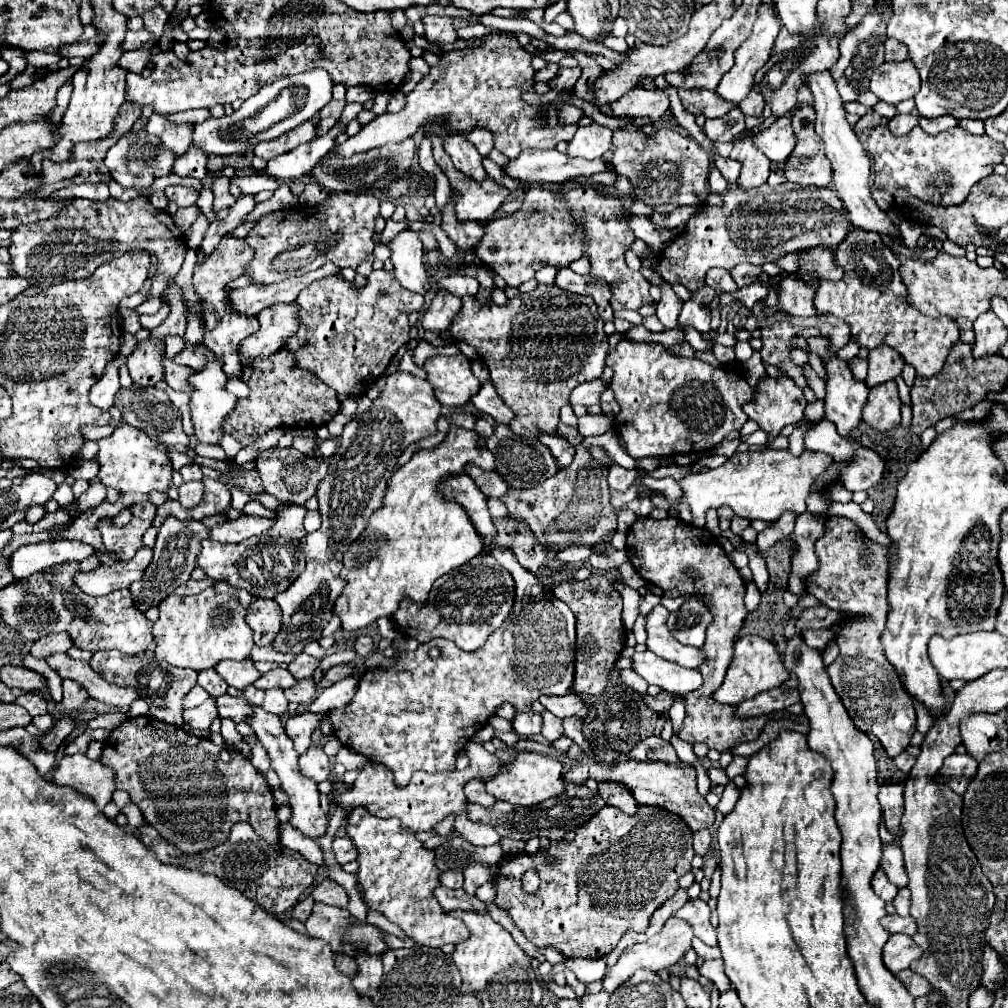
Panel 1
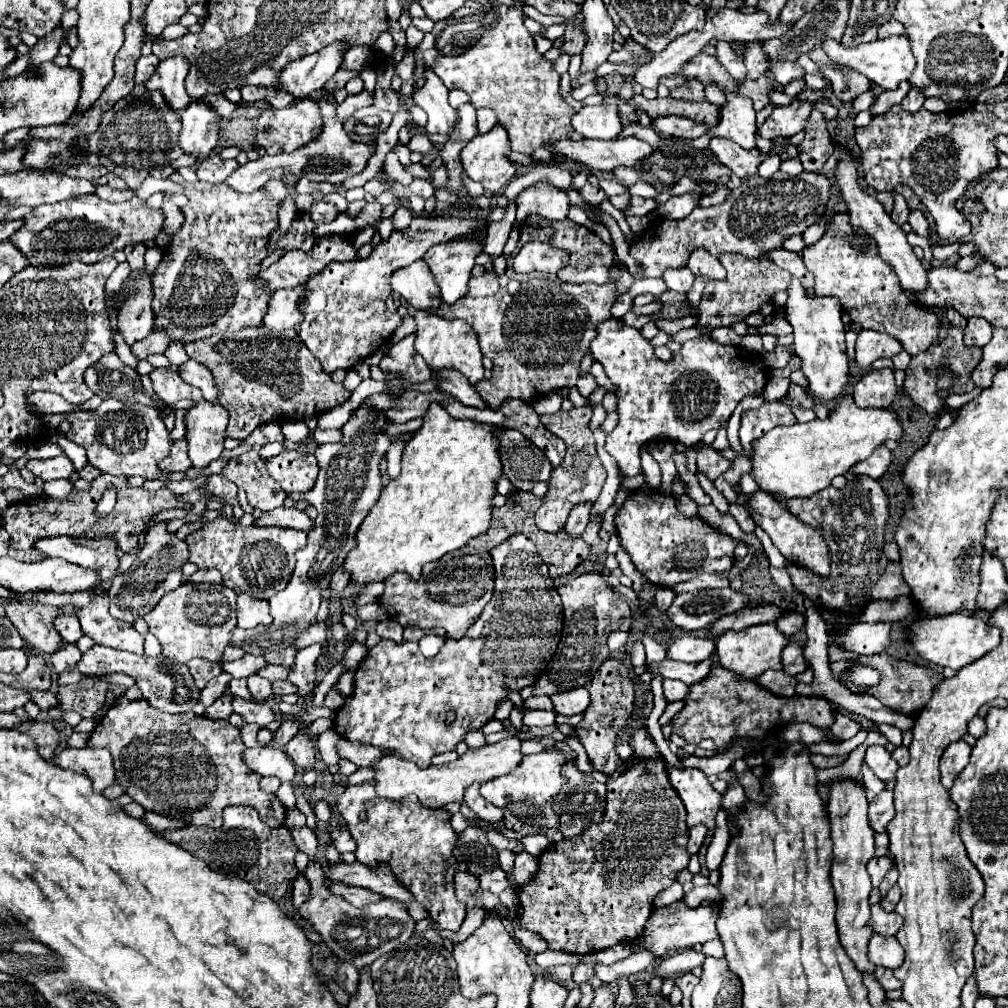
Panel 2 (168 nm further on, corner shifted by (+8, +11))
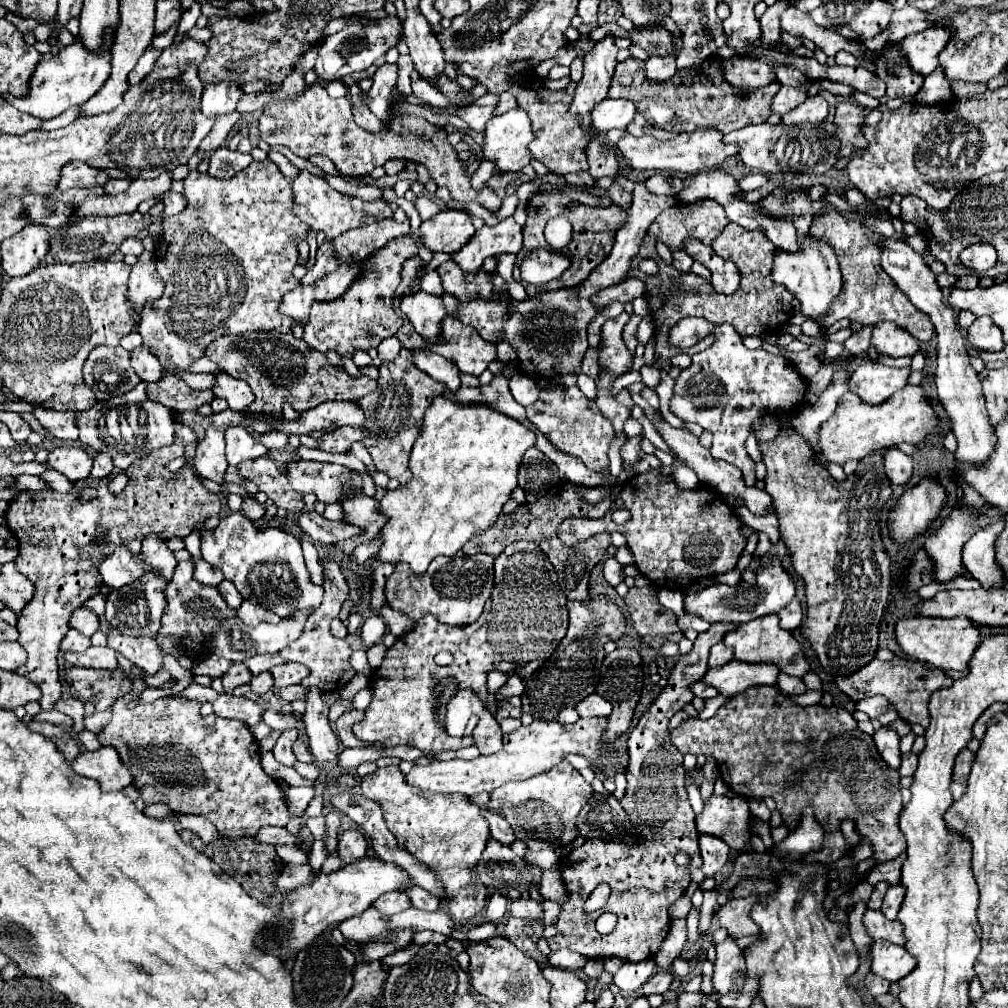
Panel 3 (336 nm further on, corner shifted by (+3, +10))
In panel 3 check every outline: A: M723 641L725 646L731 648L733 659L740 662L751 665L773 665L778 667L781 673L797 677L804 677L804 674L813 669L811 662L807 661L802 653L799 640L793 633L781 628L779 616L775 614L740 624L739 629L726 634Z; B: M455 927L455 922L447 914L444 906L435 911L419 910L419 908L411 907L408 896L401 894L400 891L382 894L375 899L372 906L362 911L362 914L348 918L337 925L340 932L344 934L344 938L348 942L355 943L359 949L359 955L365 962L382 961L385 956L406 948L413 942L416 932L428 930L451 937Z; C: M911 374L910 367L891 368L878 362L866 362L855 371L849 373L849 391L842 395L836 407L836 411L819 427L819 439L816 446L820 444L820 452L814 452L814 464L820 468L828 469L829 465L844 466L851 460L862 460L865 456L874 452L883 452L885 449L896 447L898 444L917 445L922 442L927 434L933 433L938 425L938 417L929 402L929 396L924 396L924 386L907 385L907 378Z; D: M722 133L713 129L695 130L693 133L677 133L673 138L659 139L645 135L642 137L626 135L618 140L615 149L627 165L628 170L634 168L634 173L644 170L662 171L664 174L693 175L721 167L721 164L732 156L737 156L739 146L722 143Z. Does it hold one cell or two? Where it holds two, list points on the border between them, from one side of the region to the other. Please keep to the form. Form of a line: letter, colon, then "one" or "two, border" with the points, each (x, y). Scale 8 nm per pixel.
A: one
B: two, border (372, 905), (385, 915), (411, 907)
C: two, border (906, 385), (882, 403), (875, 405), (863, 401), (853, 391), (849, 391)
D: one

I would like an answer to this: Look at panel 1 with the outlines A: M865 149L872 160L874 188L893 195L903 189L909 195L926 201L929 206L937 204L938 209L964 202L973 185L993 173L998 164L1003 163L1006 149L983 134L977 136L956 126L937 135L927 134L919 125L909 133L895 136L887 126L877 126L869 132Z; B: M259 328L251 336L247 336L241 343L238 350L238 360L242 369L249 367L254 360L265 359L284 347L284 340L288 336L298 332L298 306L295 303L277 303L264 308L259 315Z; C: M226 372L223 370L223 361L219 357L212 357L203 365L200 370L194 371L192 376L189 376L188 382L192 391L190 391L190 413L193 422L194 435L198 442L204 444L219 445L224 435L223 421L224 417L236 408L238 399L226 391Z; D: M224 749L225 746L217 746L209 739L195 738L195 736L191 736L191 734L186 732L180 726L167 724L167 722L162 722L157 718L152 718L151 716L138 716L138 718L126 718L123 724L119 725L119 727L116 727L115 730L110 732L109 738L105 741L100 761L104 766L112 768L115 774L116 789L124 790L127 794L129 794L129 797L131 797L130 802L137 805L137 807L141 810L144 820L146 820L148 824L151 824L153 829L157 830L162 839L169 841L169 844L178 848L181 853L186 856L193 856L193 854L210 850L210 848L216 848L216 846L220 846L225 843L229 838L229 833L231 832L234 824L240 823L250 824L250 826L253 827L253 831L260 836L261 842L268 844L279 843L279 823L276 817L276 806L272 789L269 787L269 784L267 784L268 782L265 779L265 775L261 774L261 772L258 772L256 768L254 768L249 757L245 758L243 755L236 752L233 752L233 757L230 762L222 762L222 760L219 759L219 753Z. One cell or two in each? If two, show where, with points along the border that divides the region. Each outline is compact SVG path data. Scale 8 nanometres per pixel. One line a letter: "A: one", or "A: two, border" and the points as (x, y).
A: one
B: one
C: one
D: one

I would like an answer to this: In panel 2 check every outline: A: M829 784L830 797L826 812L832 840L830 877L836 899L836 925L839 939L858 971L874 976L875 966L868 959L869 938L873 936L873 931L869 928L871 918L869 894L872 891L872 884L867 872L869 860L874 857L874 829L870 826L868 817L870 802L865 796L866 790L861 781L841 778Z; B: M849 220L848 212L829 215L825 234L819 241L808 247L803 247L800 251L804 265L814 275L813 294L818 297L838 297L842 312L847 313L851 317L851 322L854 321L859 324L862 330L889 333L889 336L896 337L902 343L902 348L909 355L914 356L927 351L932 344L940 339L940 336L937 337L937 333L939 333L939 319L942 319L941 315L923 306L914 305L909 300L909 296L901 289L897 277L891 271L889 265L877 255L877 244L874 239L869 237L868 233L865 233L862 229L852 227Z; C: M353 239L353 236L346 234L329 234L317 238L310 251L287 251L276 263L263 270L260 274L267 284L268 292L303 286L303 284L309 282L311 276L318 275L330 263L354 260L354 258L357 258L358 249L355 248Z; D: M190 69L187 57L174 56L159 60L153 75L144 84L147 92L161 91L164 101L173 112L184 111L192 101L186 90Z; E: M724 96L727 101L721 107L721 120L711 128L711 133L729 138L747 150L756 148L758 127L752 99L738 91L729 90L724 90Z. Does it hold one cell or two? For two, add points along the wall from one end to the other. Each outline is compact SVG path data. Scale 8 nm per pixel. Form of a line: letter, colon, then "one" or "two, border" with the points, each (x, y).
A: one
B: one
C: one
D: one
E: one

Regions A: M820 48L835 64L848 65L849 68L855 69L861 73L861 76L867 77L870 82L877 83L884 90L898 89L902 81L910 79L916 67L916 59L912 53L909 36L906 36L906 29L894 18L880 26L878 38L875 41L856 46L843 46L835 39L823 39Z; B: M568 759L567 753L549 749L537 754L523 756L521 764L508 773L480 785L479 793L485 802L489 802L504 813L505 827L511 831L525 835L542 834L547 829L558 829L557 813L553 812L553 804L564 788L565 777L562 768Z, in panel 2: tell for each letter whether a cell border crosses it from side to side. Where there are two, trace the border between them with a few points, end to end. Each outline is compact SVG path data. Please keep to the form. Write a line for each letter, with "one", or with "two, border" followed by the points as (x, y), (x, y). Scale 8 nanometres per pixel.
A: two, border (905, 34), (891, 35), (878, 38)
B: one

